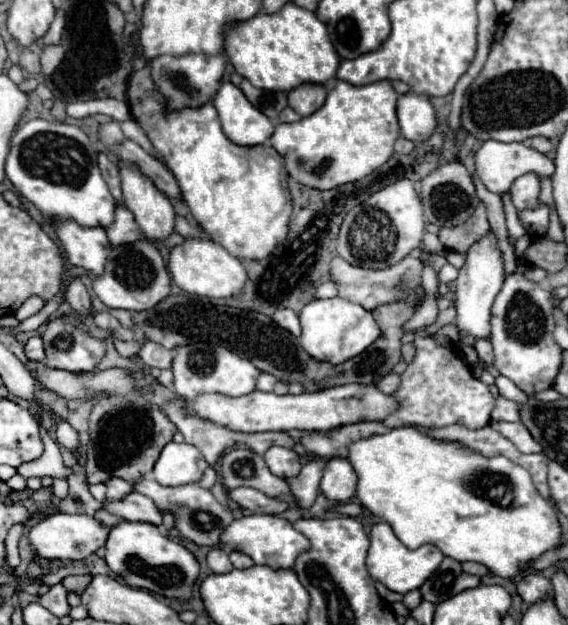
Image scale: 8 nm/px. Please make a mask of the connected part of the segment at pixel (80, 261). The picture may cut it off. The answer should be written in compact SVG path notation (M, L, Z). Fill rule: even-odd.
M65 221L59 225L53 225L65 253L67 261L83 267L85 271L93 275L101 275L105 271L105 259L109 259L109 239L103 227L79 227L73 221Z

